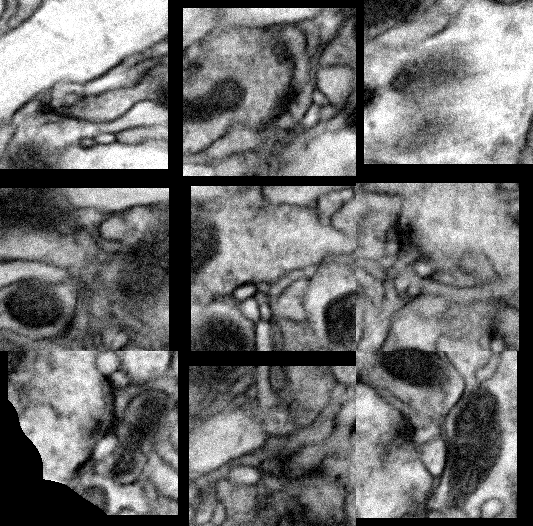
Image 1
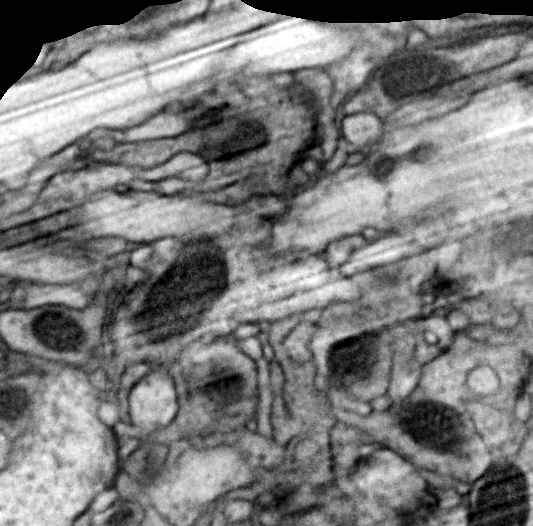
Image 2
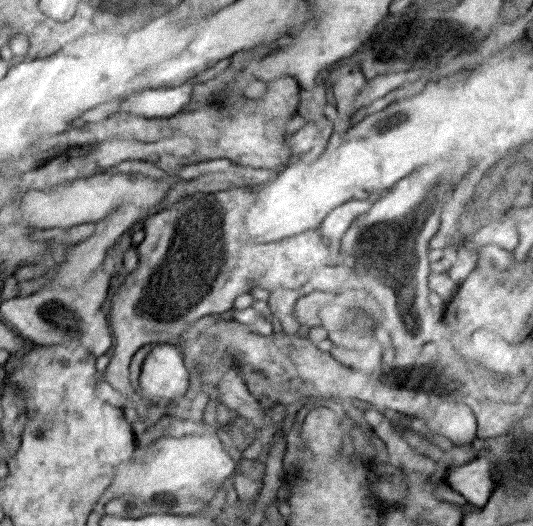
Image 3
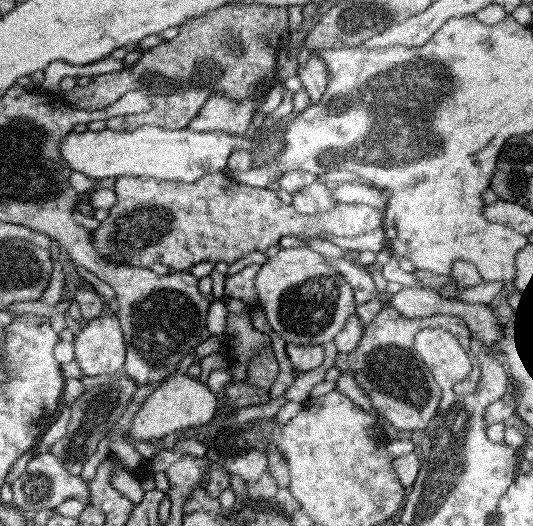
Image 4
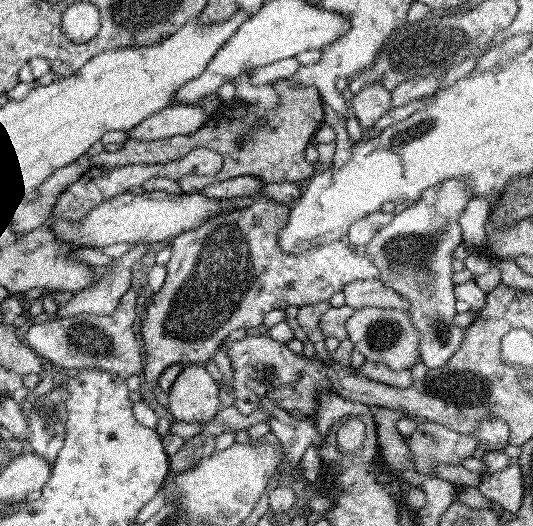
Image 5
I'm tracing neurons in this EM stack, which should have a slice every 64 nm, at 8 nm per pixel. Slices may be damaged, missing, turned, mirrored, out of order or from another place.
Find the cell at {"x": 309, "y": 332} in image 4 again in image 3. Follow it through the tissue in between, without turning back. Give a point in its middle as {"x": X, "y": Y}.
{"x": 351, "y": 329}

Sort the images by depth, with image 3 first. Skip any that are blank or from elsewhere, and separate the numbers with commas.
3, 5, 2, 1, 4

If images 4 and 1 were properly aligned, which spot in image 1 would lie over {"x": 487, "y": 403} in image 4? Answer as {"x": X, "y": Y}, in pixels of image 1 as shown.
{"x": 510, "y": 386}

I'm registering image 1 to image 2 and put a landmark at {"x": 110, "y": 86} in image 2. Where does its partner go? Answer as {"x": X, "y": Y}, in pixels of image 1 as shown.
{"x": 66, "y": 40}

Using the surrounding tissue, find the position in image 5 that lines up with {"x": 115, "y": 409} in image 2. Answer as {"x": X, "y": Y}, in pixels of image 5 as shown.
{"x": 157, "y": 411}

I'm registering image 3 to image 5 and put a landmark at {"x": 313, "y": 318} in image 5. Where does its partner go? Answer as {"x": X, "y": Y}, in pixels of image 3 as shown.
{"x": 285, "y": 304}

